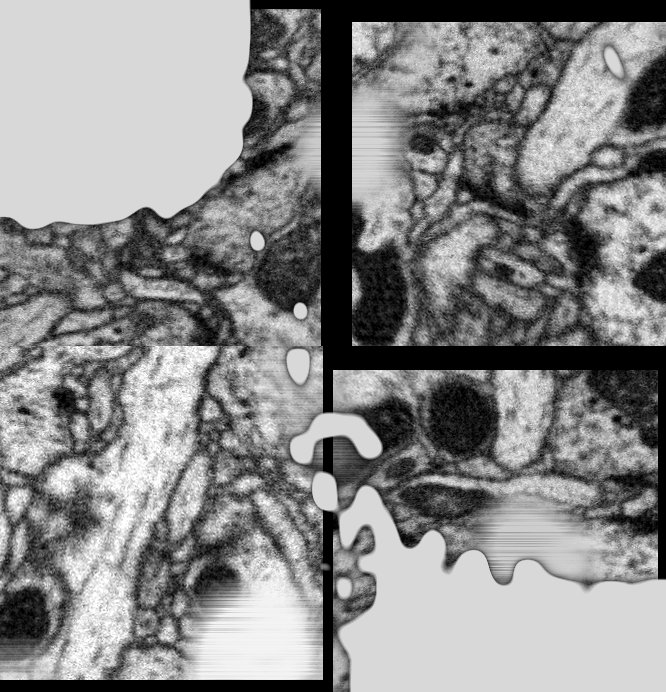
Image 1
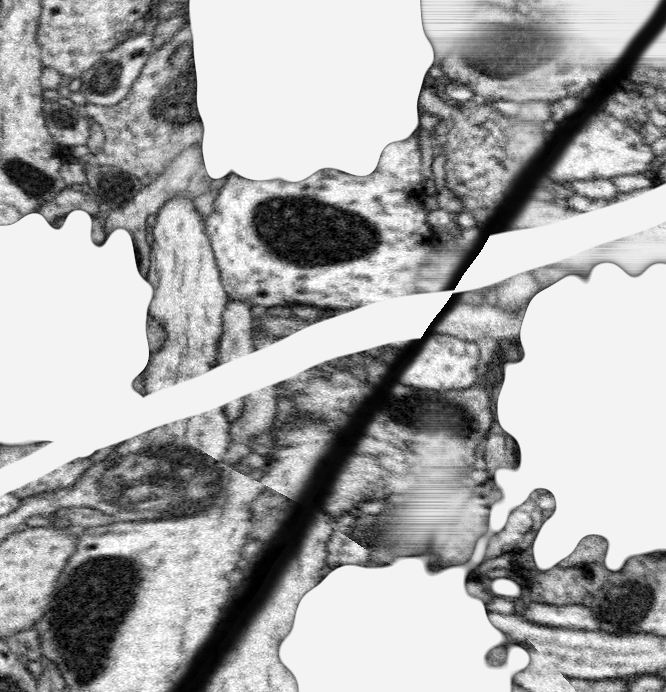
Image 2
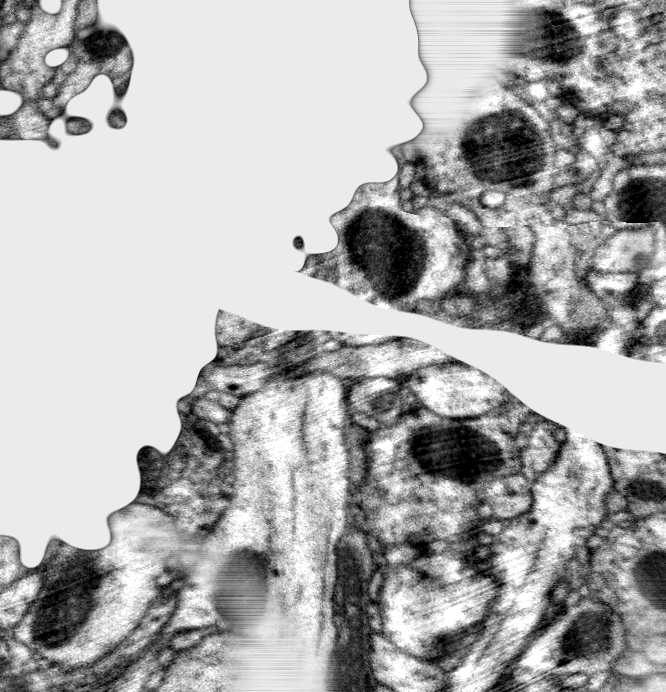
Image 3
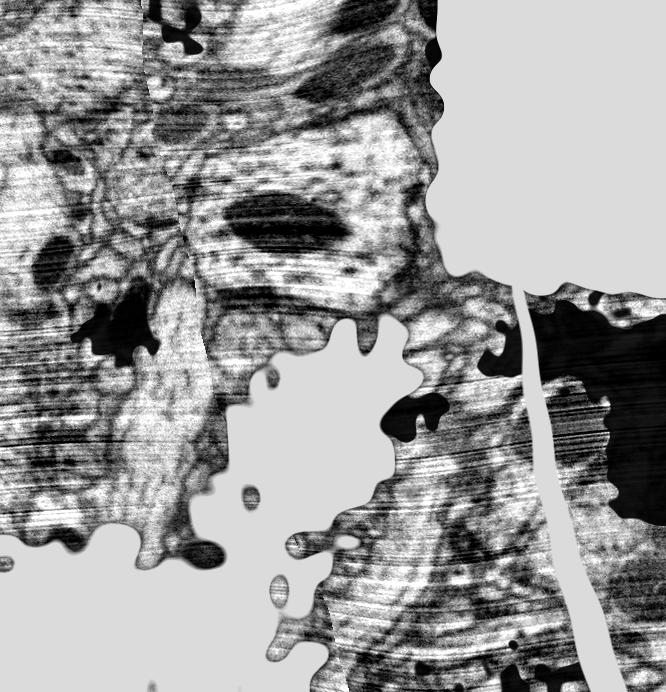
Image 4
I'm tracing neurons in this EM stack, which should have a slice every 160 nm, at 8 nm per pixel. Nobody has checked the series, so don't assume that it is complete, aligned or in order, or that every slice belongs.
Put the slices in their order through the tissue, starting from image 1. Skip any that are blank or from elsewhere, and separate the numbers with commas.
1, 4, 2, 3

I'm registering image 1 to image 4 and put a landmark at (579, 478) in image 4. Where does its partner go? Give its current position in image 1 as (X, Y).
(241, 169)

